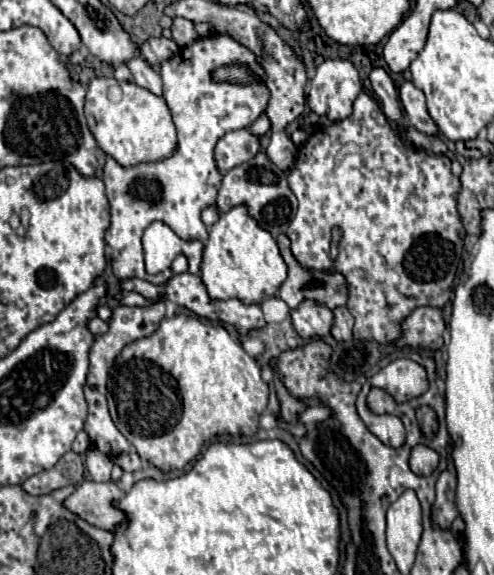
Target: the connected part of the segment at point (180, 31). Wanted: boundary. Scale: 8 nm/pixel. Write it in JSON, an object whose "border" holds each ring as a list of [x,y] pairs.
{"border":[[[175,18],[173,26],[171,26],[171,32],[173,32],[173,40],[179,44],[179,48],[189,46],[199,38],[199,34],[193,28],[193,22],[185,20],[185,18]]]}

